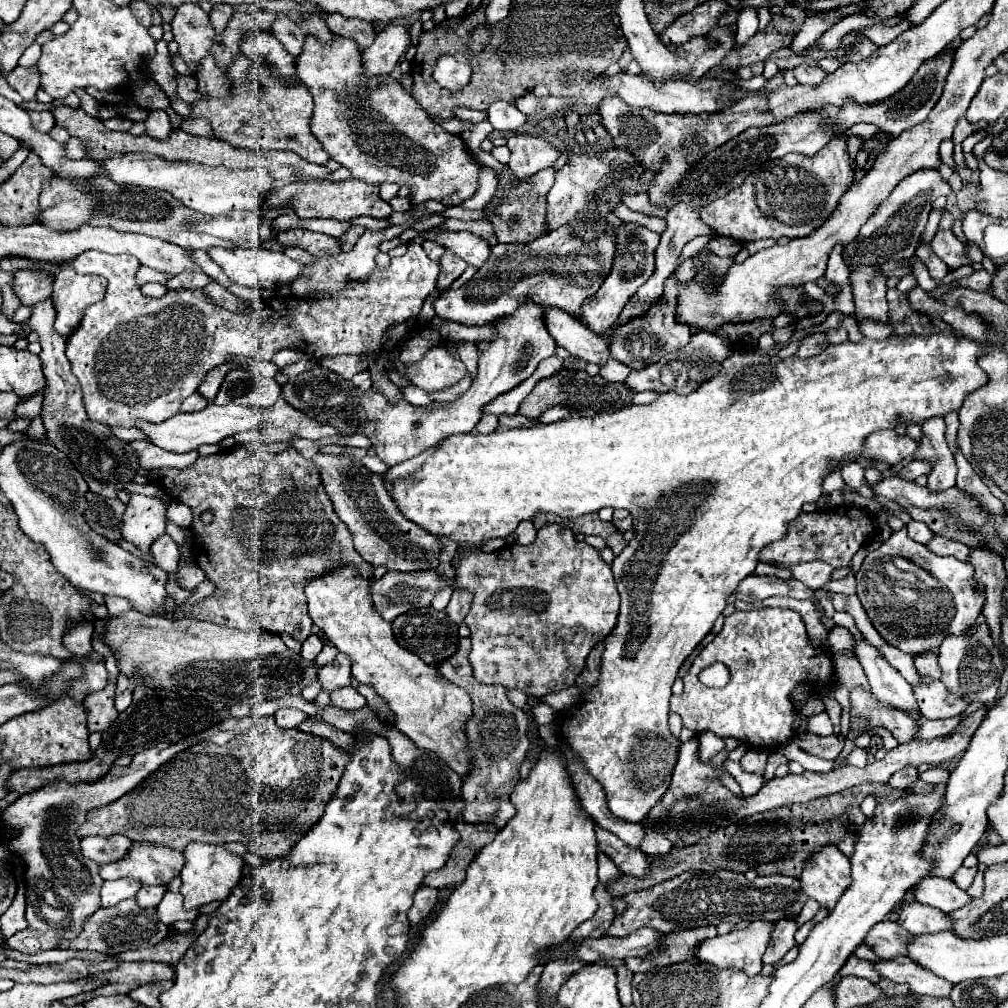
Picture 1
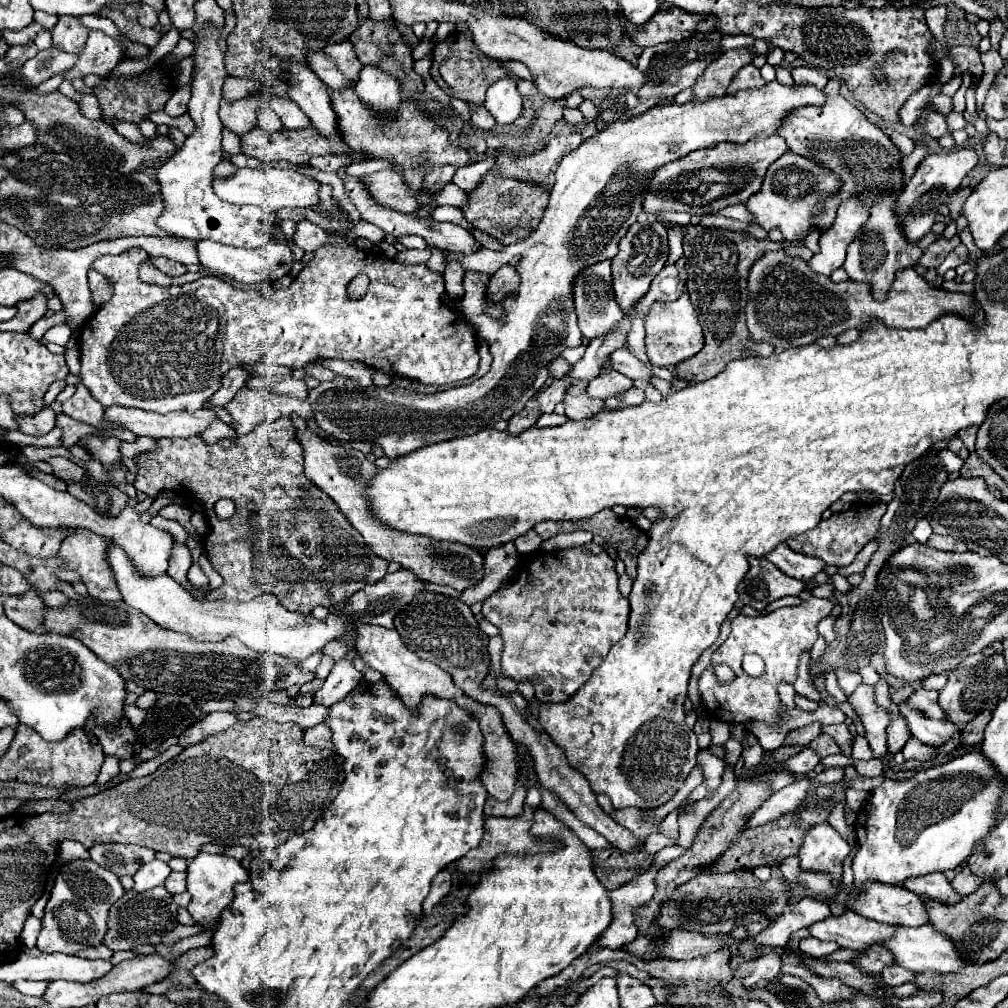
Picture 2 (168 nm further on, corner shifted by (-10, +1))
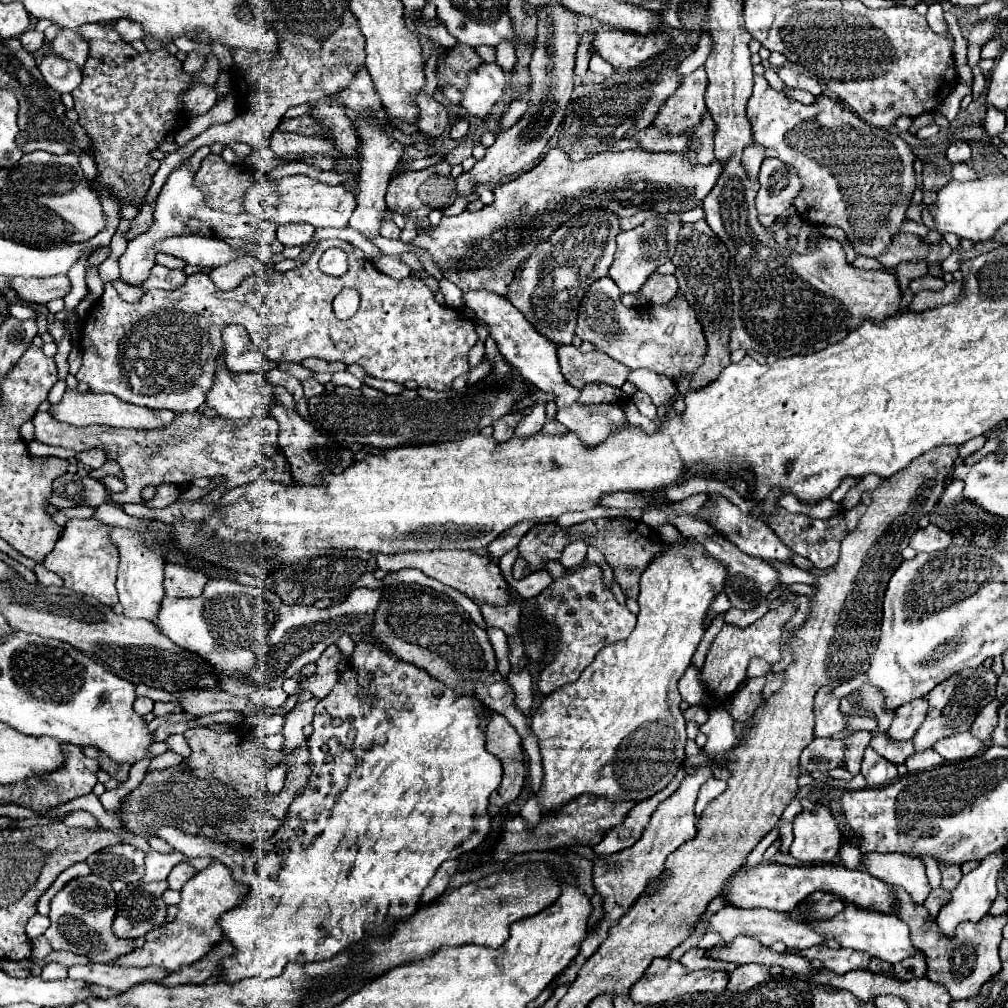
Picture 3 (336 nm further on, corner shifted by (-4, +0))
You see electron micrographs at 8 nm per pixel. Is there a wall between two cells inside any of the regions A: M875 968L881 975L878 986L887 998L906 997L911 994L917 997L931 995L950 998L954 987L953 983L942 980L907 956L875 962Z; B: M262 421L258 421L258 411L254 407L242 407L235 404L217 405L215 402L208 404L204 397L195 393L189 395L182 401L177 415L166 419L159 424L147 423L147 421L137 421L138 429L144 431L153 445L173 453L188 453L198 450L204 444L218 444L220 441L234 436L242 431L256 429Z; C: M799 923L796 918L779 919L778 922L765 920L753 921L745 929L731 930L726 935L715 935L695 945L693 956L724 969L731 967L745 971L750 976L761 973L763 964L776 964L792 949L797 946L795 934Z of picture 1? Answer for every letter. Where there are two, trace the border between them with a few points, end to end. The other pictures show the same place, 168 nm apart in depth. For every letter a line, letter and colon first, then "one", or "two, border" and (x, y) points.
A: two, border (881, 978), (884, 977), (897, 983), (906, 983), (911, 993)
B: two, border (209, 404), (193, 412), (179, 412)
C: two, border (775, 922), (761, 958), (763, 963)

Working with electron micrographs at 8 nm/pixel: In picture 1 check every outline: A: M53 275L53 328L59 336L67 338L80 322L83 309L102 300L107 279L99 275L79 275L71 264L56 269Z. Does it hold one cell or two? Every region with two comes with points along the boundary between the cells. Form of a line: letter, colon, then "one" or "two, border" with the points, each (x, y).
A: one

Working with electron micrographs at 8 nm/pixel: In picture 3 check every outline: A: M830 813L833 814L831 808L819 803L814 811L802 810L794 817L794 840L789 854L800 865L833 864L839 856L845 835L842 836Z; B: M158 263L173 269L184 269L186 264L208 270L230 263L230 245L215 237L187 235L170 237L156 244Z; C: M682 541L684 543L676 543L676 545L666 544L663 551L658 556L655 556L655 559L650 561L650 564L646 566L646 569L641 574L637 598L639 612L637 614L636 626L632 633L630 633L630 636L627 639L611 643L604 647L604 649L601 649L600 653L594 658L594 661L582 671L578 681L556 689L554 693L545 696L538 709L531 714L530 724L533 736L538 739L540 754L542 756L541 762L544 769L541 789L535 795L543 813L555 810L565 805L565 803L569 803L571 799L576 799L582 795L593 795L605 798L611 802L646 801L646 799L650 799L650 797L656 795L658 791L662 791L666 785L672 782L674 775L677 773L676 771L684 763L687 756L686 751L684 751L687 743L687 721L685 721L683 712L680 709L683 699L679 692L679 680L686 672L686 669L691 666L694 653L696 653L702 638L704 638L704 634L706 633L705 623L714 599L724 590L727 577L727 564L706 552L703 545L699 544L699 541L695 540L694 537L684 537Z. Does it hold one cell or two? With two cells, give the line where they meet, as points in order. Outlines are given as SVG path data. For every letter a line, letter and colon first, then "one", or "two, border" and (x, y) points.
A: one
B: two, border (159, 254), (166, 252), (181, 258), (186, 263)
C: one

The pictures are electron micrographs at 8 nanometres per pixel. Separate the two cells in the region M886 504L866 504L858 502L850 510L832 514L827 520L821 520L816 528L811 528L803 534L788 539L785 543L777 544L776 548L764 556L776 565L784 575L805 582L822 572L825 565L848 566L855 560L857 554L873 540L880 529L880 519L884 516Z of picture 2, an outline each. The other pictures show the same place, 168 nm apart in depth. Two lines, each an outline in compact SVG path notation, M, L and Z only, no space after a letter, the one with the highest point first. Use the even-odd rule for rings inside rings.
M858 502L851 506L850 510L832 514L827 520L821 520L816 528L811 528L803 534L788 539L791 550L795 550L806 556L815 556L819 560L824 560L825 565L848 566L855 560L857 554L873 540L873 537L880 529L880 519L884 516L887 508L886 504L872 503L866 504Z
M786 543L777 544L764 558L776 565L784 575L802 582L812 579L825 568L824 560L791 550Z

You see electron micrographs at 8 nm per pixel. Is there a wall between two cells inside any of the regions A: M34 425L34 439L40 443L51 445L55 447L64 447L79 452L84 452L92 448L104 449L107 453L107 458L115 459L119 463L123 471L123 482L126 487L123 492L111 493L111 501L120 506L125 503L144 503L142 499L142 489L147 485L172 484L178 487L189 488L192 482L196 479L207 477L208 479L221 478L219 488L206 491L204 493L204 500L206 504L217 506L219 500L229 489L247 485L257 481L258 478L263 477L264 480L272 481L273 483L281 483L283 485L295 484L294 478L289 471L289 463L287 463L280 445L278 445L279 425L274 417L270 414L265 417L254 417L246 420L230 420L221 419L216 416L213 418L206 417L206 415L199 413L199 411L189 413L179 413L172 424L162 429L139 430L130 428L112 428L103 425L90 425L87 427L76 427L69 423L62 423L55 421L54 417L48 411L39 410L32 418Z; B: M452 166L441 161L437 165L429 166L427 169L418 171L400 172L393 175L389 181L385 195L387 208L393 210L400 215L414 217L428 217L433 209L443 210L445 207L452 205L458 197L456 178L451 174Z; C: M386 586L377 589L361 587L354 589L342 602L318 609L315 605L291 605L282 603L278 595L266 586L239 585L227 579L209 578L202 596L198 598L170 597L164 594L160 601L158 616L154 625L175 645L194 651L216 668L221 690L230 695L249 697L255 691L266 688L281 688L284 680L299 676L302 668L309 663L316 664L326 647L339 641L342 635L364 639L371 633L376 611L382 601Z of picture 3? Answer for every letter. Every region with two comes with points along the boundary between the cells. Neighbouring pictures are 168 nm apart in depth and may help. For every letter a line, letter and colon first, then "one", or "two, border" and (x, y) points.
A: one
B: one
C: one

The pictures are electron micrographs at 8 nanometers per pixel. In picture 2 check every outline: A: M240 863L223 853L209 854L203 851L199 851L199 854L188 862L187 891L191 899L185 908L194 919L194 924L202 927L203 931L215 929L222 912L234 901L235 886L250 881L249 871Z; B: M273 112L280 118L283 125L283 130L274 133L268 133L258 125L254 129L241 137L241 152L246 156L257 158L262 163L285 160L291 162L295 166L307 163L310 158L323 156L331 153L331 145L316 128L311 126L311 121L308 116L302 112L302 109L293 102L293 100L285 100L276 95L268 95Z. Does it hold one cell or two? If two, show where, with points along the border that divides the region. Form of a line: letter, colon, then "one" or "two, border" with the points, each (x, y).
A: one
B: two, border (310, 126), (308, 125), (300, 129), (283, 129)

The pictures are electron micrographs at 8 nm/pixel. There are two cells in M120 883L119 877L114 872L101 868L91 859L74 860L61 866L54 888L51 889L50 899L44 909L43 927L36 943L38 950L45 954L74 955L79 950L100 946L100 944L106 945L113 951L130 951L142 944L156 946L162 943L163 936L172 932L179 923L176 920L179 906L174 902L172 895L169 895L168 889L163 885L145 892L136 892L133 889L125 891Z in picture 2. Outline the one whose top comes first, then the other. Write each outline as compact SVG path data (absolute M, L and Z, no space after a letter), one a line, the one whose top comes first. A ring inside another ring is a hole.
M91 859L74 860L61 866L44 909L43 927L36 943L38 950L45 954L74 955L79 950L103 944L112 905L125 892L120 883L114 872L101 868Z
M164 885L145 892L136 892L133 889L125 891L112 905L108 919L108 932L104 935L103 944L113 951L130 951L142 944L156 946L162 943L163 936L172 932L179 923L176 920L178 907Z

